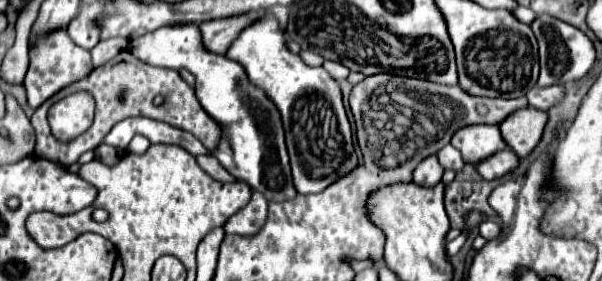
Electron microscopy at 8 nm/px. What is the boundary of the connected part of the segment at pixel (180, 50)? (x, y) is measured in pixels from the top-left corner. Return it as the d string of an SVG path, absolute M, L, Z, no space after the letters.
M180 23L150 31L130 41L130 51L148 65L168 69L188 69L196 77L196 97L206 113L222 125L222 139L218 149L208 151L204 146L200 155L212 155L238 181L248 183L254 191L260 191L268 201L292 201L298 193L292 183L288 153L284 145L282 121L272 101L248 83L248 77L240 63L226 55L212 53L204 47L198 25Z

